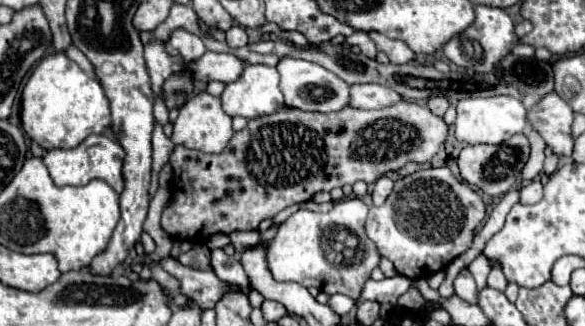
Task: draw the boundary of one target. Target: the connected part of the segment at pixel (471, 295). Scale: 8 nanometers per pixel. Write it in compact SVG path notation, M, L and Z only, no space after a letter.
M467 268L463 272L459 272L457 278L455 278L455 294L459 298L471 302L471 304L475 304L477 298L479 298L479 290L477 290L475 280L473 280L473 276L471 276L471 272Z

